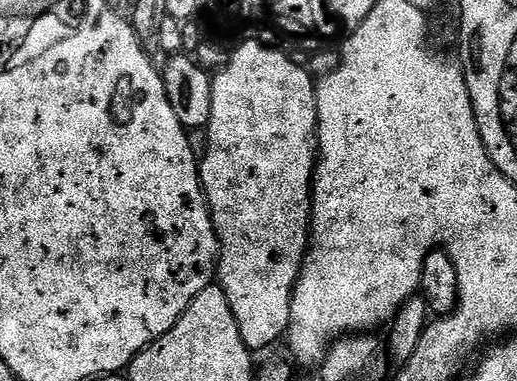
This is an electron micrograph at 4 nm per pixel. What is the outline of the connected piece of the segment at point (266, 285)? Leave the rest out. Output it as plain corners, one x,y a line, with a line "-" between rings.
245,40
242,41
241,47
238,48
234,54
228,55
225,65
218,69
212,75
213,91
211,92
211,116
209,117
208,132
209,143
205,149
204,158
200,159
199,169
201,172
201,186
205,189
205,201
209,204
209,215
213,218
213,227
217,230
217,244
219,247
219,257
217,260
217,268
215,271
215,278
219,285
223,288
223,292
227,296
227,304
231,304
231,312
235,316
235,320
239,324
239,332
243,336
243,344
249,349
250,352
258,352
257,350
265,350
268,346
273,346
277,341
286,337
289,329
289,317
291,316
291,300
293,299
293,289
297,283
297,277
301,271
301,264
305,259
305,251
309,249
309,224
313,216
313,171
315,169
315,142
314,135
317,132
317,91
315,89
315,78
312,78
303,67
294,60
288,53
282,52
280,49
274,48
272,45
257,42
258,40

